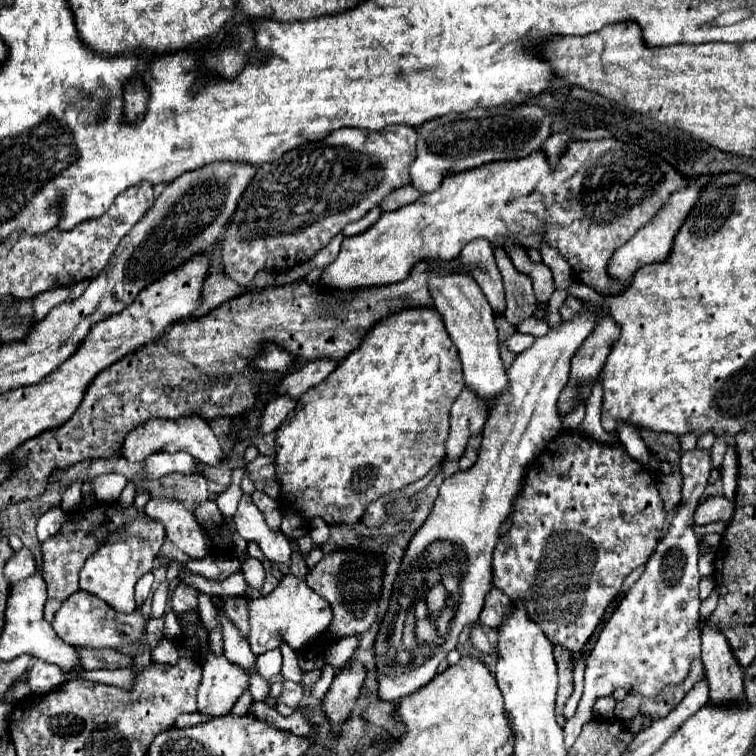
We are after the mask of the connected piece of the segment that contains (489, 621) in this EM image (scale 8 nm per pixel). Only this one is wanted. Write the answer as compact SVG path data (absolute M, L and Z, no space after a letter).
M493 588L485 600L485 612L481 612L481 624L497 630L497 626L503 622L503 616L509 612L511 600L501 590Z

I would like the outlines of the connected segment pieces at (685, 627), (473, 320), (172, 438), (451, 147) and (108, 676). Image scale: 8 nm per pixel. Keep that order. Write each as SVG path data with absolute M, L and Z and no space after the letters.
M689 450L681 456L683 490L679 510L669 526L669 532L655 548L641 578L629 588L613 618L601 628L599 638L585 668L585 690L577 712L565 720L565 746L571 748L581 734L583 724L595 718L593 704L601 696L609 696L615 688L625 688L629 694L657 696L665 686L675 686L689 674L693 658L701 654L699 638L699 580L697 558L699 538L693 532L693 514L701 502L711 472L711 454L705 450Z
M429 276L429 280L433 280L435 310L441 314L445 328L459 350L465 384L491 404L491 400L507 386L507 372L499 356L499 338L493 322L495 316L489 302L473 276Z
M191 412L191 414L175 418L175 420L151 418L151 420L143 422L141 426L133 428L123 442L123 456L129 462L141 462L147 456L157 454L157 452L187 452L193 458L197 458L209 466L219 466L223 456L225 456L221 446L219 446L219 440L215 438L213 430L209 428L207 420L201 418L197 412Z
M501 104L491 108L471 108L461 114L447 114L417 128L417 158L409 166L411 184L423 192L433 192L443 178L469 168L479 168L497 160L519 160L541 148L551 136L553 114L541 106Z
M127 668L125 670L85 669L77 674L77 679L115 684L115 686L121 686L121 688L133 688L133 684L135 684L135 674Z

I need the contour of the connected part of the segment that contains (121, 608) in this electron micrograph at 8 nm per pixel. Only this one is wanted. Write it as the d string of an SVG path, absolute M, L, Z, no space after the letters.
M147 514L137 518L137 532L125 530L125 532L113 532L109 538L103 540L103 544L97 548L95 554L89 556L85 566L81 568L79 576L79 588L101 598L113 610L117 612L131 612L135 610L135 584L137 580L151 570L153 558L159 554L165 540L165 528L161 520L149 518Z

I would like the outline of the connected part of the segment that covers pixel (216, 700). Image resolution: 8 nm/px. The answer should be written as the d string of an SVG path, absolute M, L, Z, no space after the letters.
M207 654L203 660L203 678L197 688L197 712L207 716L225 716L235 700L247 690L249 674L227 658Z

